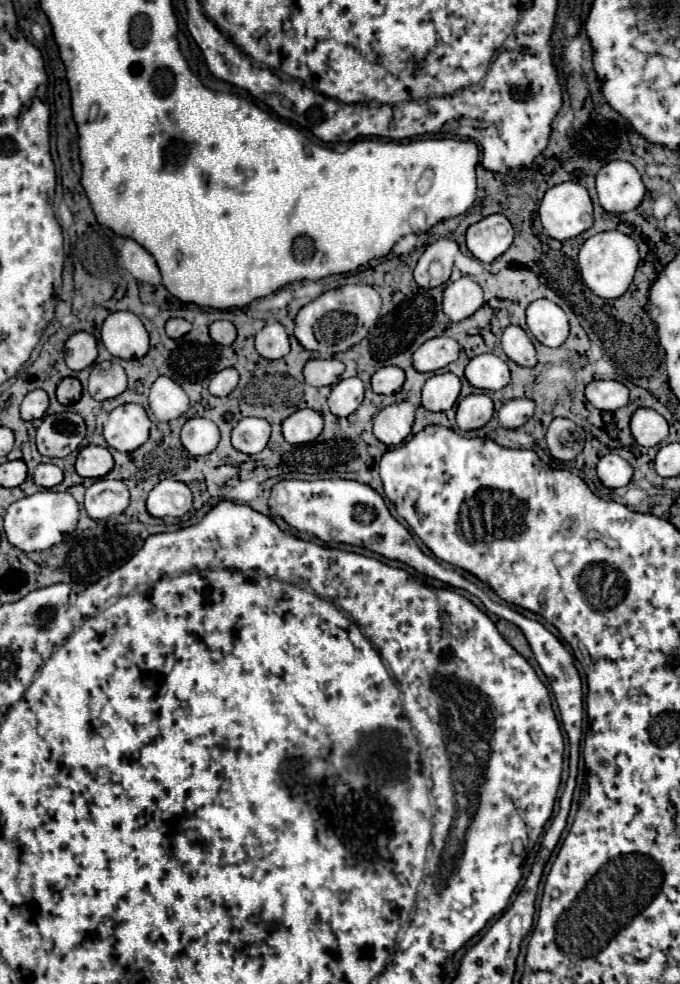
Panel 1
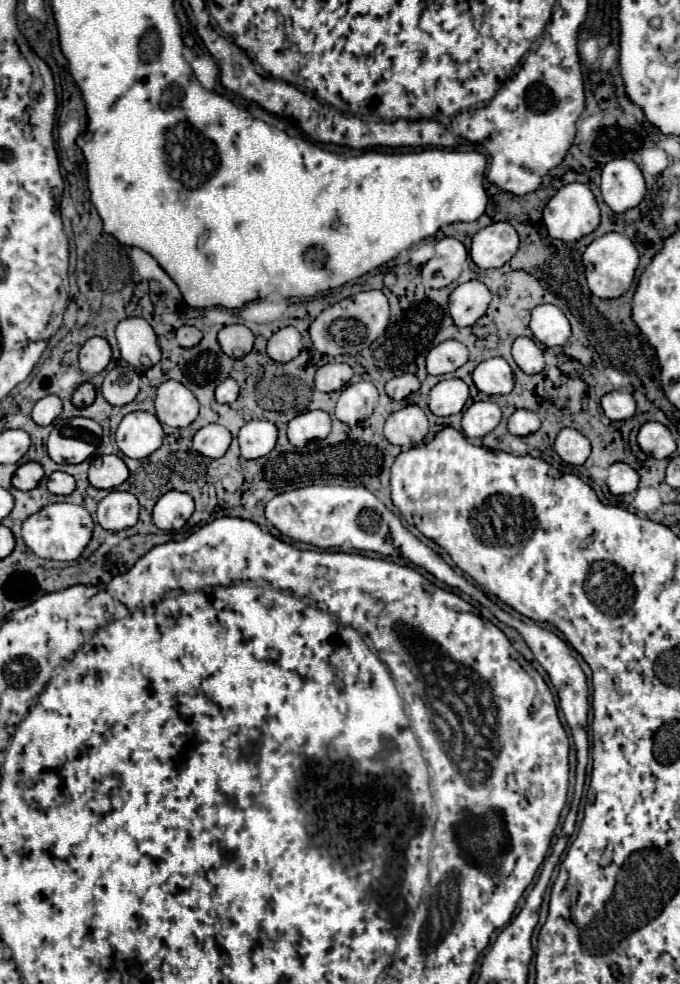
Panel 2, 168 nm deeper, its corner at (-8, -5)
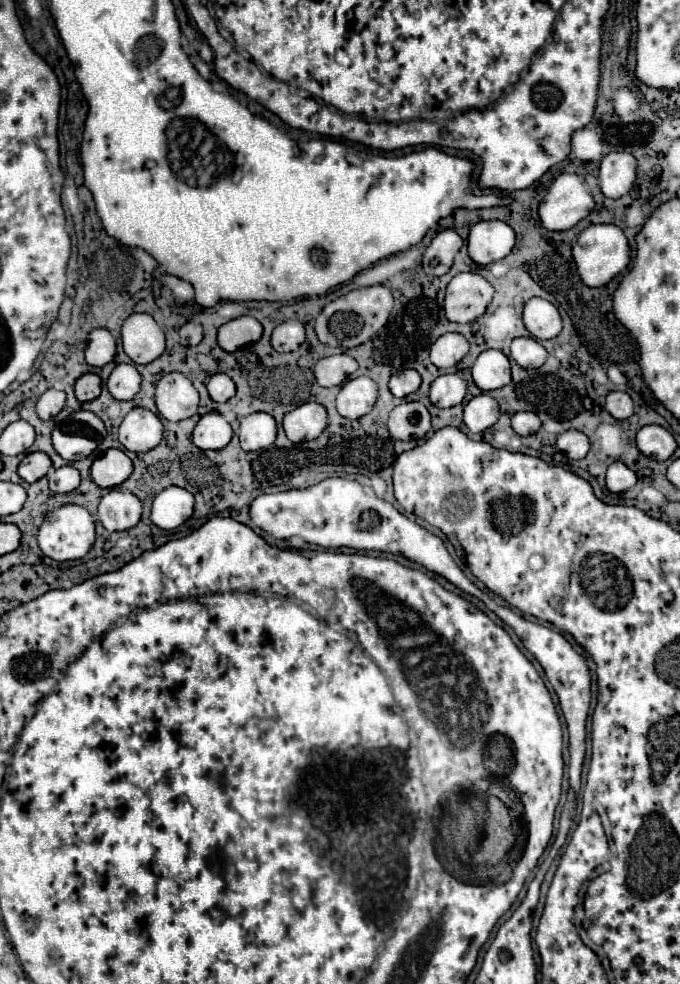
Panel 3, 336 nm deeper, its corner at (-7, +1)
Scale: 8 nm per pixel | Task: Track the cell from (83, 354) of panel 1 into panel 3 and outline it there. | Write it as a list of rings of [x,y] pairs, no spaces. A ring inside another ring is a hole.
[[[98,328],[90,332],[88,346],[86,346],[86,362],[90,366],[104,366],[112,362],[116,354],[116,342],[106,328]]]

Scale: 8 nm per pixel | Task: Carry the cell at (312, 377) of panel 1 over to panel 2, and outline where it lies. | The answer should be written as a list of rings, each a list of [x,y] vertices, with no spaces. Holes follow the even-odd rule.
[[[325,364],[315,374],[315,388],[321,392],[343,390],[353,376],[351,366],[347,364]]]

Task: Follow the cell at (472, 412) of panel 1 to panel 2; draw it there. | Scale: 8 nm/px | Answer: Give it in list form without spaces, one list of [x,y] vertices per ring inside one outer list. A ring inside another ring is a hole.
[[[473,402],[463,414],[461,428],[467,438],[481,438],[501,422],[501,408],[495,402]]]

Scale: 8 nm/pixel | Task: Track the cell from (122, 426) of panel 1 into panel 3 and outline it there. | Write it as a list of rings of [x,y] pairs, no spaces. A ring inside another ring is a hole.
[[[134,408],[122,420],[118,440],[130,452],[148,452],[162,440],[162,422],[150,410]]]

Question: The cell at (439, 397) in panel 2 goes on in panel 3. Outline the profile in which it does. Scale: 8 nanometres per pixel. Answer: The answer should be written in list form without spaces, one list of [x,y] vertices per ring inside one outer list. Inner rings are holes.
[[[458,374],[438,376],[430,386],[430,402],[438,408],[452,408],[462,404],[466,396],[466,382]]]

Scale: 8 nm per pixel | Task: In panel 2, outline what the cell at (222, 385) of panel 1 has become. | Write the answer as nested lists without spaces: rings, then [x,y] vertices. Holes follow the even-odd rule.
[[[233,378],[223,380],[215,390],[215,398],[221,404],[233,404],[237,400],[237,396],[239,396],[239,384]]]

